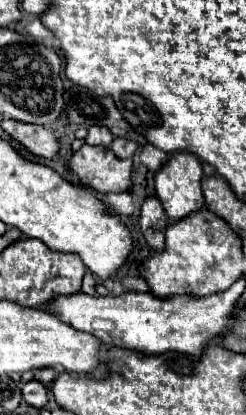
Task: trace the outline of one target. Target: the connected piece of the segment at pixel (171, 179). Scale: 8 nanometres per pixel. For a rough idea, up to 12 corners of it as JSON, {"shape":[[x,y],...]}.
{"shape":[[186,152],[154,178],[172,222],[202,210],[200,160]]}

